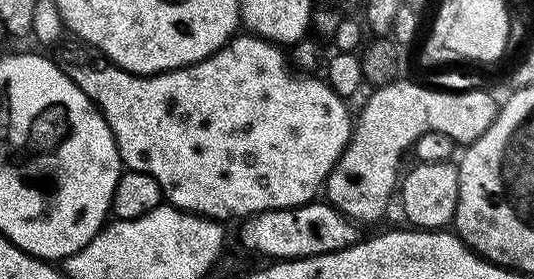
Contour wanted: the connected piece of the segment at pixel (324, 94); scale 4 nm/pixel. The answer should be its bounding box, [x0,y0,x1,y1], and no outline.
[55,34,355,222]

